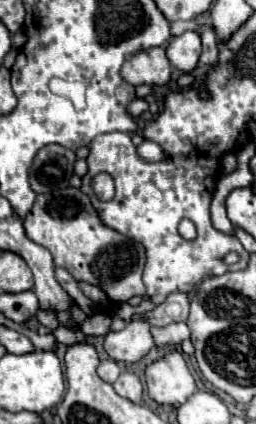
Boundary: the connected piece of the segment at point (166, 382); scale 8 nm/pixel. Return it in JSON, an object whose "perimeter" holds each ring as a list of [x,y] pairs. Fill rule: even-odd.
{"perimeter":[[[179,350],[169,352],[145,370],[149,398],[157,404],[181,406],[195,390],[195,380]]]}

